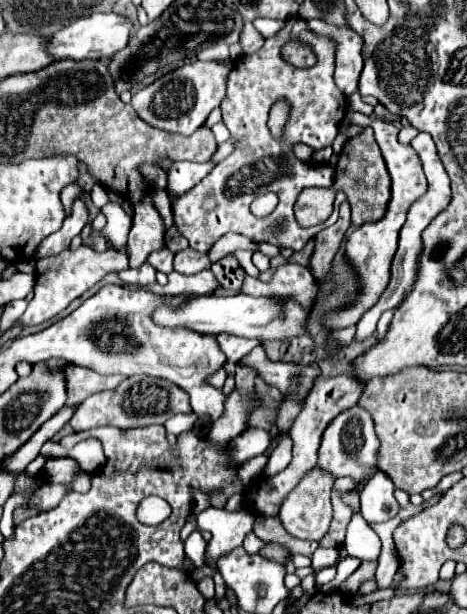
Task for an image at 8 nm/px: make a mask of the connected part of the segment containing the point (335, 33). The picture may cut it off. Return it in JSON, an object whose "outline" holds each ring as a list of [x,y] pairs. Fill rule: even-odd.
{"outline":[[[322,19],[308,21],[310,31],[330,37],[336,43],[336,85],[348,97],[358,91],[358,77],[362,73],[362,37],[350,27],[336,27]]]}

